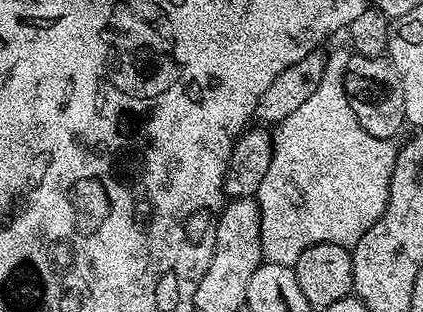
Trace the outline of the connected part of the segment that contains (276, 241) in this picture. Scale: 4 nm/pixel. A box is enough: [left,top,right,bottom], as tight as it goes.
[256,50,398,265]

